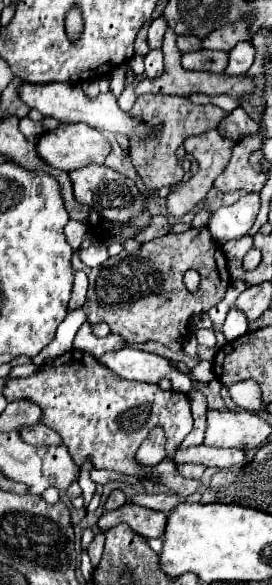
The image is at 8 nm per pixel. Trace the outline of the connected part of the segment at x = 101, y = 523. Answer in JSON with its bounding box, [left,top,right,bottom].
[96,504,166,538]

